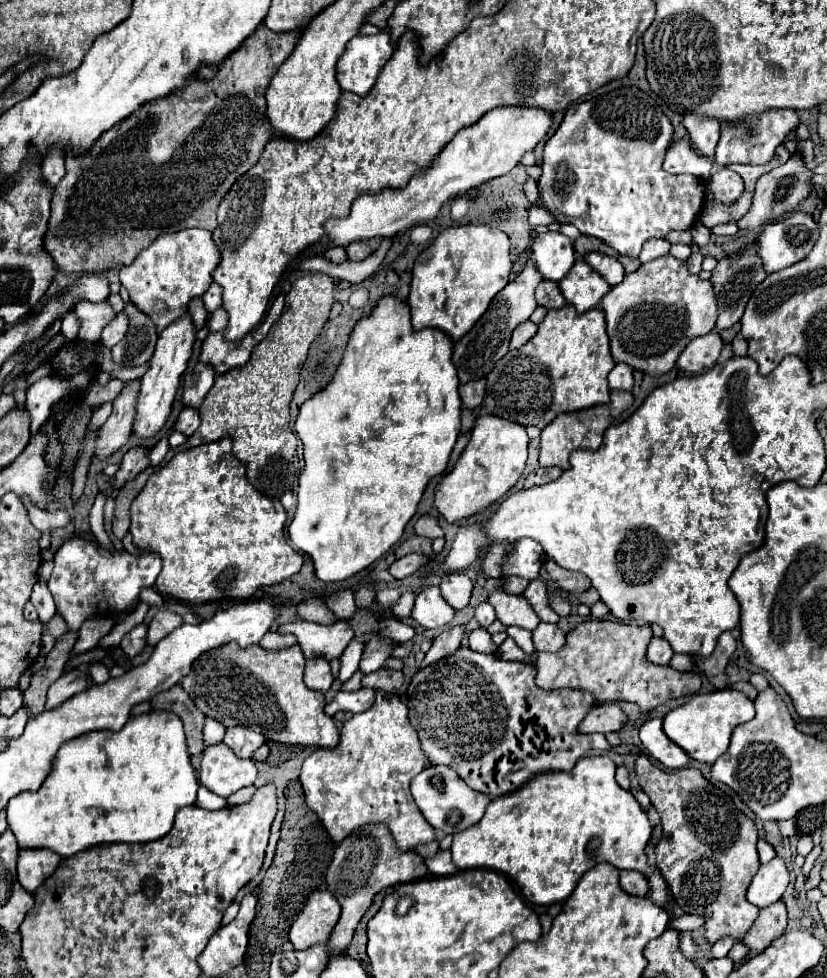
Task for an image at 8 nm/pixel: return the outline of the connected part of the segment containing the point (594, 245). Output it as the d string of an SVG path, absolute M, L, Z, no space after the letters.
M580 235L580 237L576 239L574 249L576 249L578 257L582 257L582 255L586 255L586 253L590 253L590 251L602 251L602 253L606 253L606 255L618 257L618 253L616 253L614 249L610 249L604 241L598 241L598 239L594 239L594 237L586 237L586 235Z

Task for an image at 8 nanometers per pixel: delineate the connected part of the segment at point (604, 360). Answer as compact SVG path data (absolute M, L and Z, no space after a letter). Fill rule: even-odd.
M572 305L550 309L528 345L508 351L498 365L494 365L486 377L488 393L484 407L492 415L542 429L556 413L608 403L610 387L606 375L614 365L604 313L600 309L590 309L582 315L576 313Z

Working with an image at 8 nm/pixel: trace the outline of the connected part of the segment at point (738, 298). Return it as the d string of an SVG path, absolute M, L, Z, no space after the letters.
M750 243L750 245L744 247L744 253L740 257L718 259L718 265L716 265L716 269L712 271L712 277L710 277L710 283L714 287L714 295L716 295L716 301L718 301L718 321L716 321L716 327L714 327L716 331L730 329L734 323L740 321L754 287L760 285L768 277L768 273L762 269L762 259L756 253L758 253L758 249L754 249L754 243Z

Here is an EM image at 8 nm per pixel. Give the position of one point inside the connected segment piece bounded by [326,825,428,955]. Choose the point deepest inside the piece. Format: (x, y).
(366, 862)

